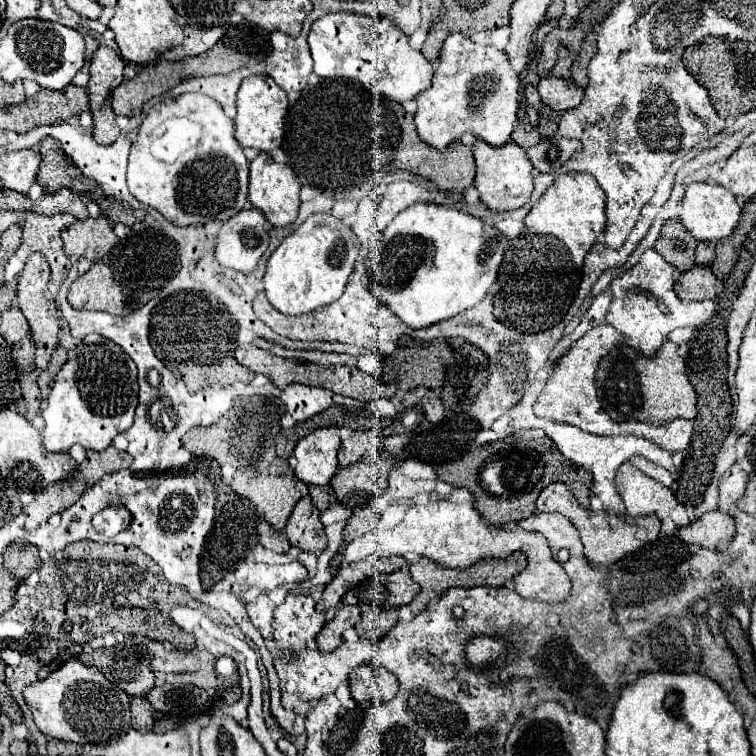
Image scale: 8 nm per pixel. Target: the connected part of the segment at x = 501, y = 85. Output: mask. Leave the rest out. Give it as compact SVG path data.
M452 32L442 46L440 66L434 72L432 86L416 96L418 110L414 122L418 136L434 148L446 148L446 144L470 132L492 146L502 146L510 140L516 126L518 90L520 78L510 68L506 52L480 46L468 36Z

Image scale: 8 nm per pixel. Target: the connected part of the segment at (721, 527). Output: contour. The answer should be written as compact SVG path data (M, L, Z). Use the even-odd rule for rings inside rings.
M712 510L692 524L678 528L676 536L688 544L698 544L702 548L726 550L728 542L734 536L734 520L724 512Z

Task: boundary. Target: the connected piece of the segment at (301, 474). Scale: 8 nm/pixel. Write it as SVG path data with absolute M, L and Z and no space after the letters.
M336 426L316 428L312 434L300 438L294 448L294 456L298 460L294 474L306 484L328 484L338 470L338 448L340 436Z

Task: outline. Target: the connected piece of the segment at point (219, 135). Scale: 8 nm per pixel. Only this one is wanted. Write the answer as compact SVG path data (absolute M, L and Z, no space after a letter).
M190 92L182 98L170 98L154 104L138 128L136 140L130 148L128 190L136 200L156 208L176 226L228 220L240 212L248 198L248 160L234 138L234 124L224 114L222 106L210 96Z

